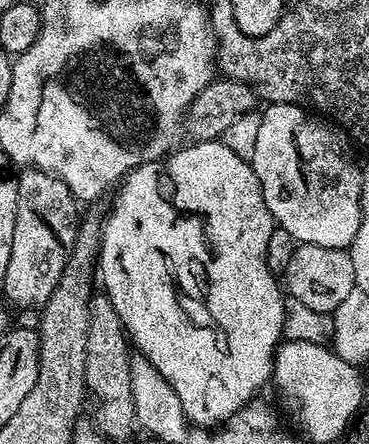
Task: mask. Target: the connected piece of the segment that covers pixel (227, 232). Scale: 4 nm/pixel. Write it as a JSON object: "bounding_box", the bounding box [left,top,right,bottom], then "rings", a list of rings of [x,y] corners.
{"bounding_box":[99,139,287,427],"rings":[[[221,139],[193,141],[186,149],[180,149],[160,161],[152,161],[132,170],[116,190],[118,193],[113,201],[113,210],[110,211],[109,218],[107,216],[104,218],[101,230],[99,285],[100,288],[101,285],[105,288],[102,289],[104,296],[109,298],[111,307],[125,325],[128,340],[135,346],[136,352],[146,357],[151,367],[155,367],[155,371],[159,371],[159,375],[163,375],[163,379],[167,379],[171,387],[175,387],[175,395],[179,395],[179,403],[183,403],[185,418],[188,419],[190,426],[217,427],[254,400],[260,394],[257,392],[265,384],[267,386],[270,384],[273,375],[273,357],[283,340],[287,297],[278,278],[267,267],[267,239],[271,239],[275,222],[263,199],[261,184],[252,164],[246,158],[235,155],[235,151],[231,151],[231,147]]]}

